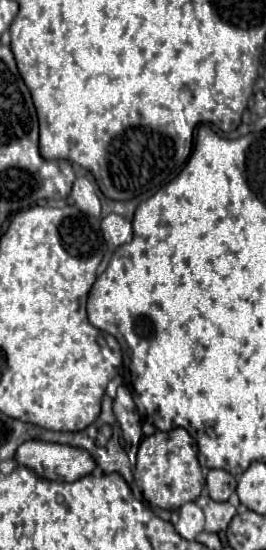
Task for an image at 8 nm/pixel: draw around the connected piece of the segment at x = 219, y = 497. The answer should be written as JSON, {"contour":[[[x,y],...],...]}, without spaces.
{"contour":[[[209,470],[207,474],[207,490],[209,490],[209,496],[217,502],[225,502],[229,500],[229,496],[235,492],[237,488],[237,482],[235,478],[225,472],[225,470]]]}

